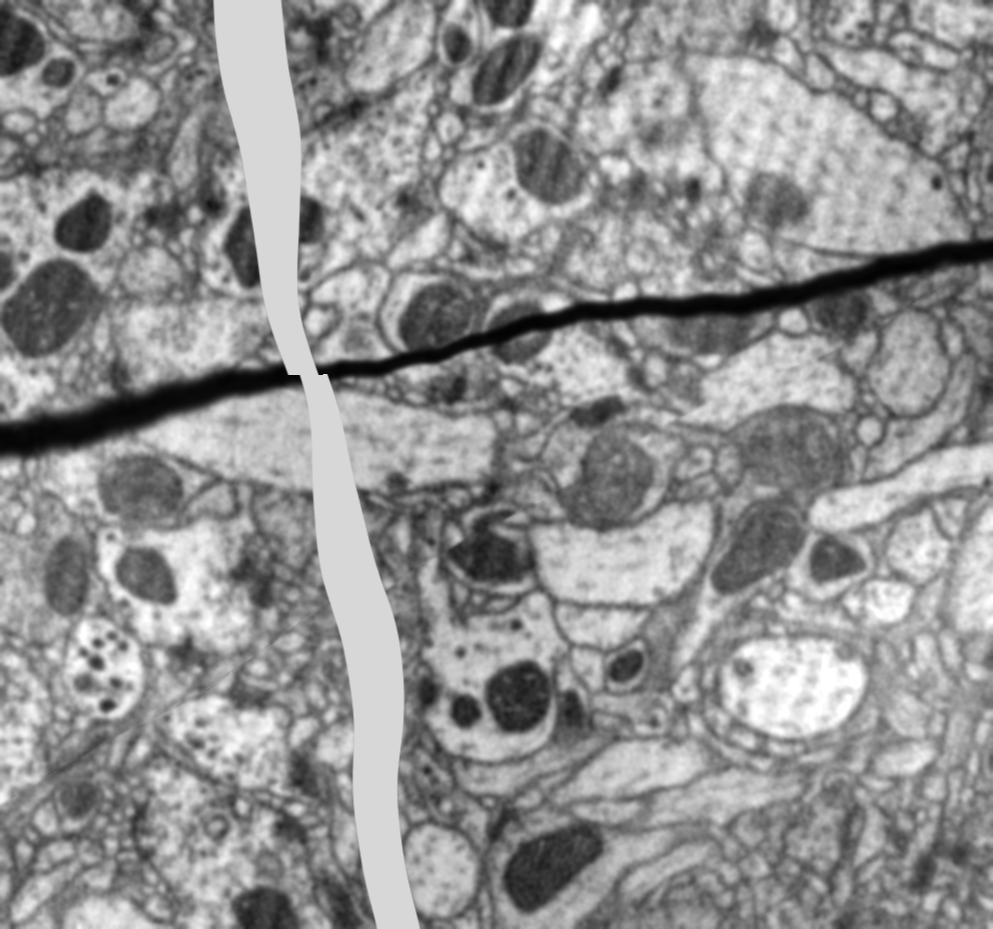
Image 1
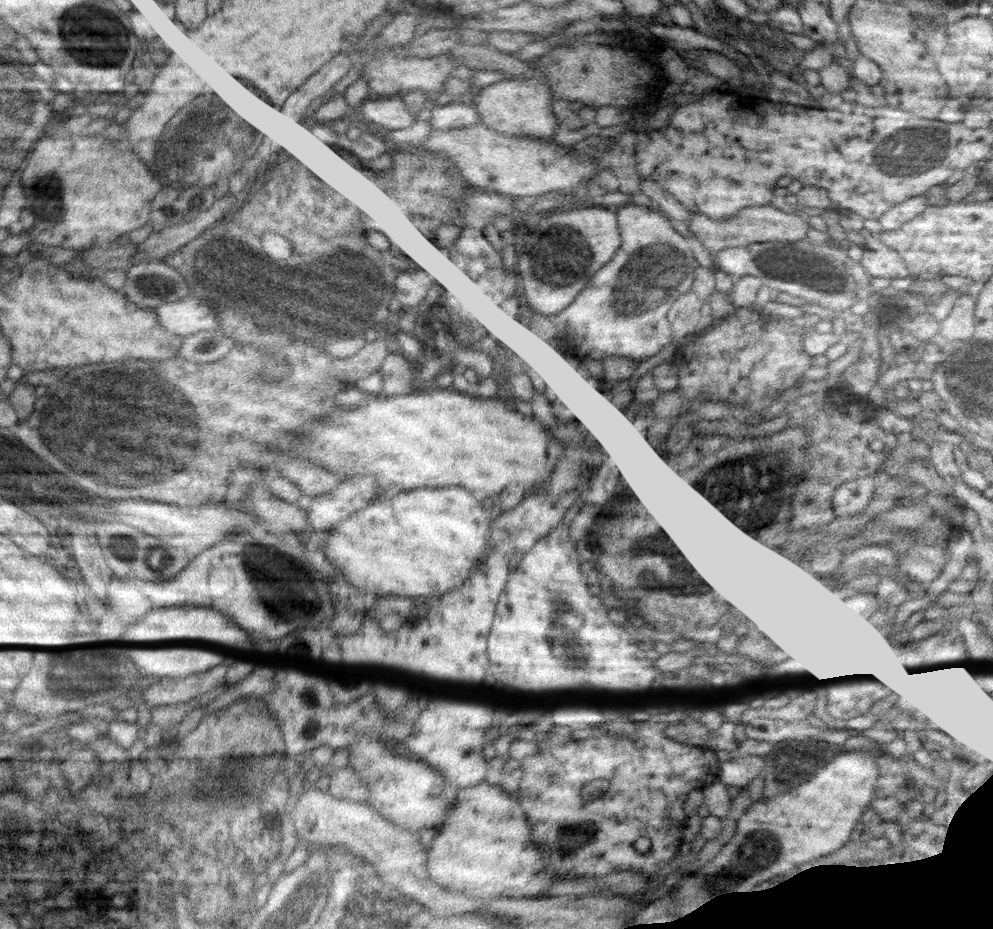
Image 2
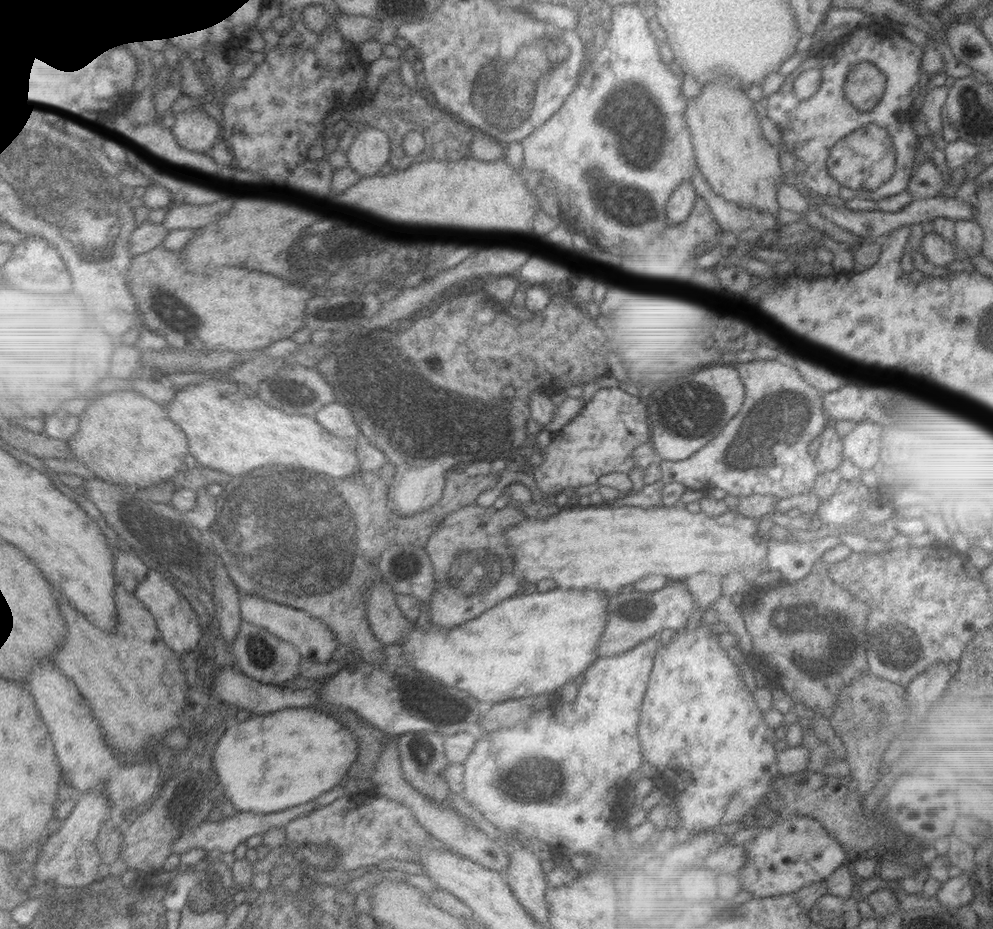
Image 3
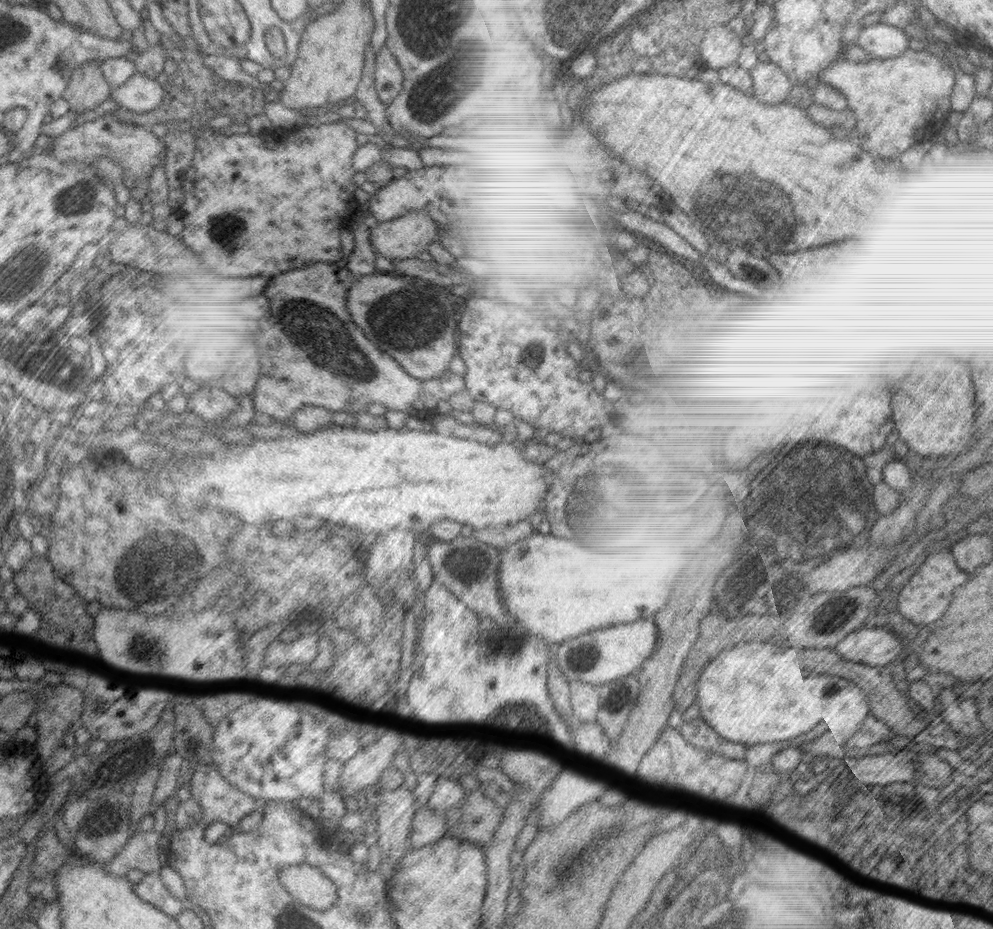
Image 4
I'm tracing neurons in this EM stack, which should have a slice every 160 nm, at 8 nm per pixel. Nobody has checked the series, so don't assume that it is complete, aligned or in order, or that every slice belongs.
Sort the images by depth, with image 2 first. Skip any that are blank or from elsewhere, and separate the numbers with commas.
2, 3, 4, 1

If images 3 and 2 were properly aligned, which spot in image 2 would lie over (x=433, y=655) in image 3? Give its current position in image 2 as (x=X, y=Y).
(x=308, y=537)

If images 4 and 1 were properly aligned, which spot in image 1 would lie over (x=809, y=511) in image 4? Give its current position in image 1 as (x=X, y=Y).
(x=791, y=463)

